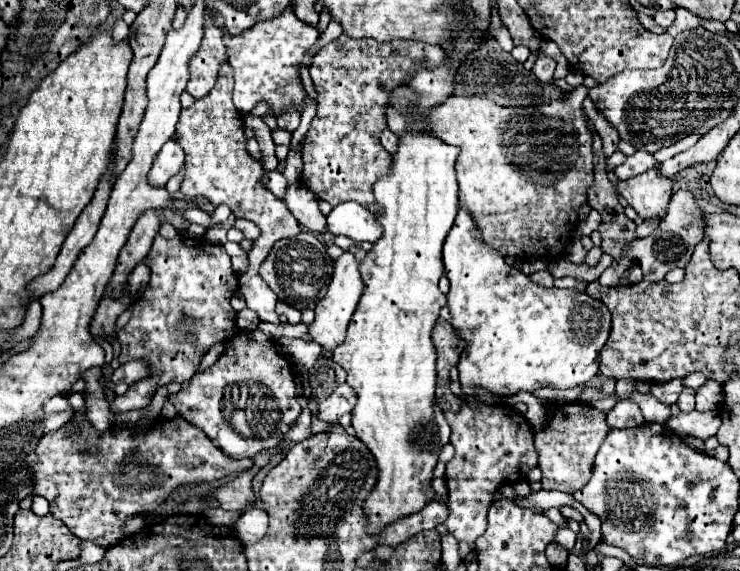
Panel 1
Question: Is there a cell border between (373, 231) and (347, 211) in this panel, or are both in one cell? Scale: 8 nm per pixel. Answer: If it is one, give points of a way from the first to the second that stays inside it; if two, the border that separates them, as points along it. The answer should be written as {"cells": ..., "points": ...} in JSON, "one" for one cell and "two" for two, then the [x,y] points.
{"cells":"one","points":[[372,231]]}

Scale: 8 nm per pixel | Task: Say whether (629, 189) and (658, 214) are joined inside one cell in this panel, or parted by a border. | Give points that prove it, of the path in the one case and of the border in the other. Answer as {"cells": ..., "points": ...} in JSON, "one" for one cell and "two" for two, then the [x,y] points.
{"cells":"one","points":[[649,197]]}

